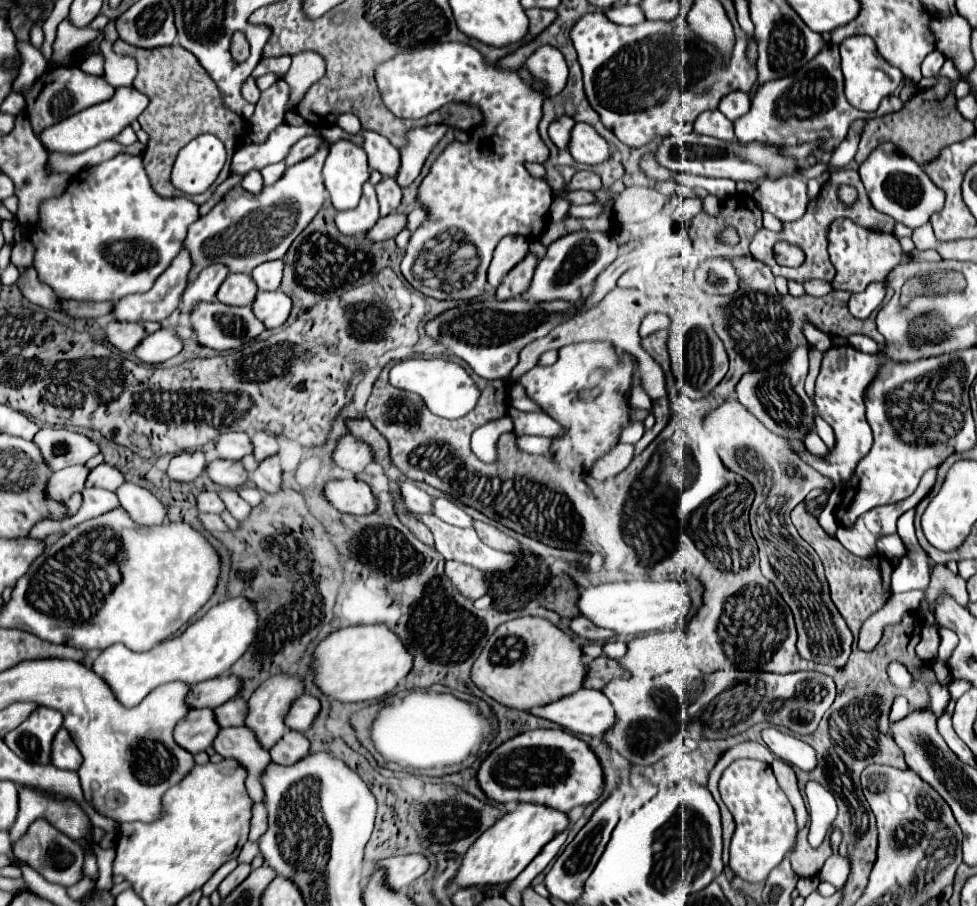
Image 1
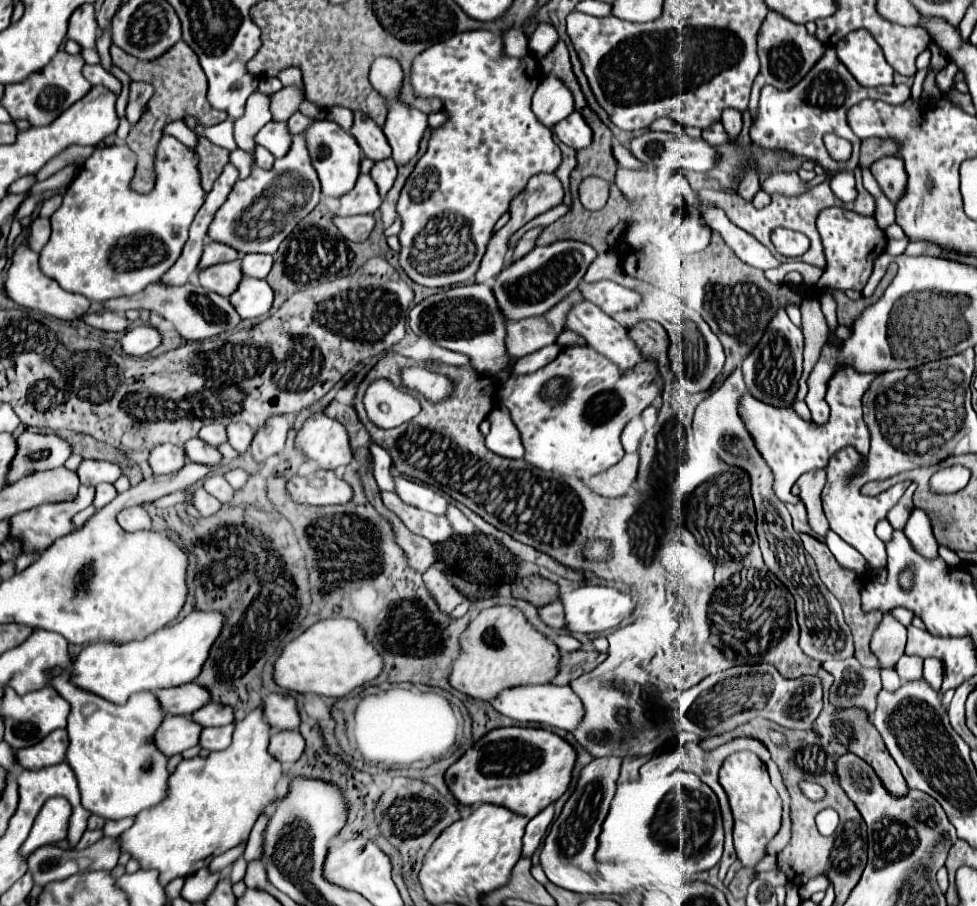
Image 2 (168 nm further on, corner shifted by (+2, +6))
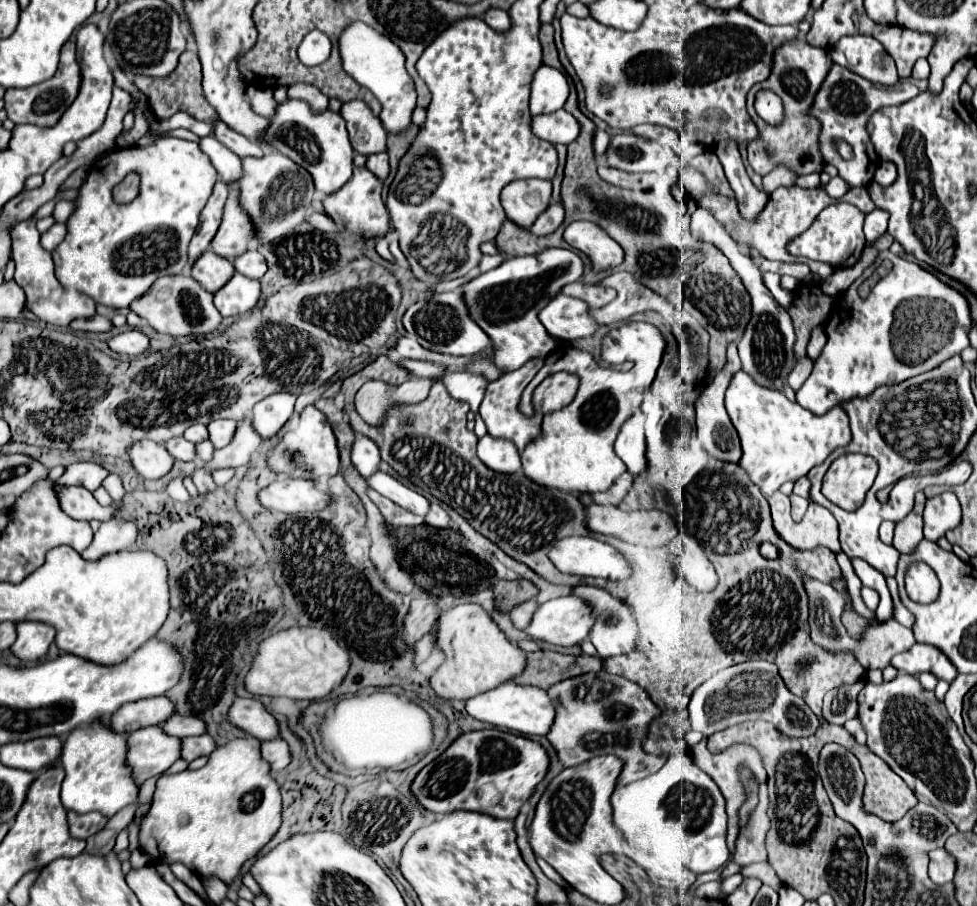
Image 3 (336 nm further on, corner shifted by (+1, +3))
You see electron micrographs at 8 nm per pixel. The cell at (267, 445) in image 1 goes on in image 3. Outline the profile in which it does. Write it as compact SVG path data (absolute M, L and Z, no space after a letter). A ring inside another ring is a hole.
M213 419L209 423L209 439L213 441L215 449L229 445L235 431L237 431L237 421L233 419Z

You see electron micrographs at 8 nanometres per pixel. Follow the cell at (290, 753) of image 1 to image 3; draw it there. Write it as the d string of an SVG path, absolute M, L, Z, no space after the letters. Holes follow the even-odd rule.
M269 739L269 741L263 741L261 745L261 755L271 763L271 769L277 773L281 769L285 769L285 765L291 763L291 751L289 751L289 745L287 741L283 739Z

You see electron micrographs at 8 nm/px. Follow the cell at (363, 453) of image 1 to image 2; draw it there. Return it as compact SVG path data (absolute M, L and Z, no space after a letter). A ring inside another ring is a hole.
M326 414L310 416L298 430L294 448L322 470L336 470L352 460L352 450L344 426Z

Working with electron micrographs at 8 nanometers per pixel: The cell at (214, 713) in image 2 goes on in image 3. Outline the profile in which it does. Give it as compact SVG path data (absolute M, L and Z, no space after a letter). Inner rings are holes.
M173 715L163 725L165 733L175 737L189 737L189 735L203 735L207 733L207 723L195 715Z

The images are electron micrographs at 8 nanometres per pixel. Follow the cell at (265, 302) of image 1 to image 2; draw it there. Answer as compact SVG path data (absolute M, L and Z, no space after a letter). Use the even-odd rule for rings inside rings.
M242 278L240 286L228 296L228 300L240 318L258 318L270 312L274 292L266 280Z

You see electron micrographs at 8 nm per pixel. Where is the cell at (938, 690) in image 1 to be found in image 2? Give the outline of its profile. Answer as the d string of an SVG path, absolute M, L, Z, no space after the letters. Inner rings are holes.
M902 656L898 664L894 666L896 674L900 676L900 682L920 680L922 678L922 660L916 656Z

